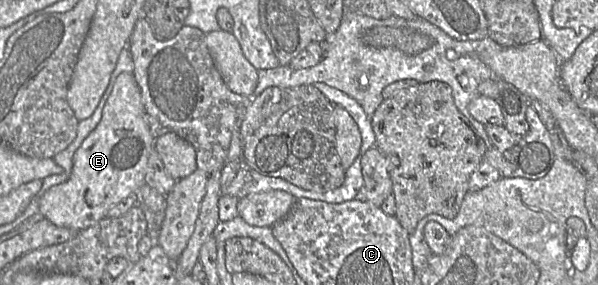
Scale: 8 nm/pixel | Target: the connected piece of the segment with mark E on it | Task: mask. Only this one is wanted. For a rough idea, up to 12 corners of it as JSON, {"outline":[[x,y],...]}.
{"outline":[[122,72],[69,178],[39,197],[82,231],[145,185],[155,151],[133,72]]}

